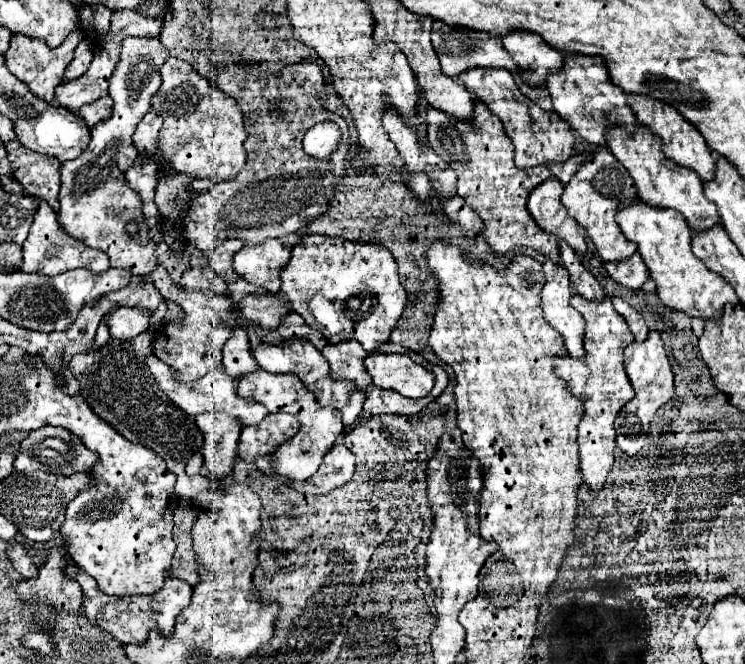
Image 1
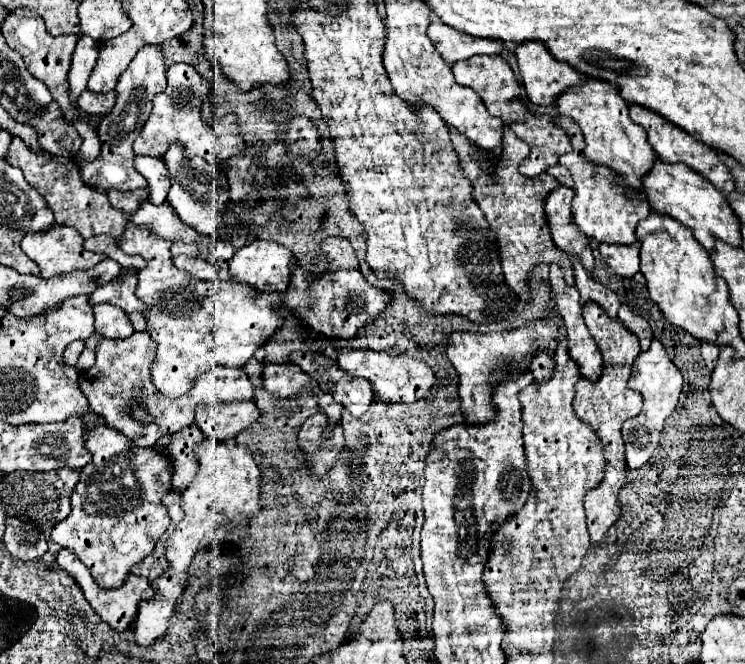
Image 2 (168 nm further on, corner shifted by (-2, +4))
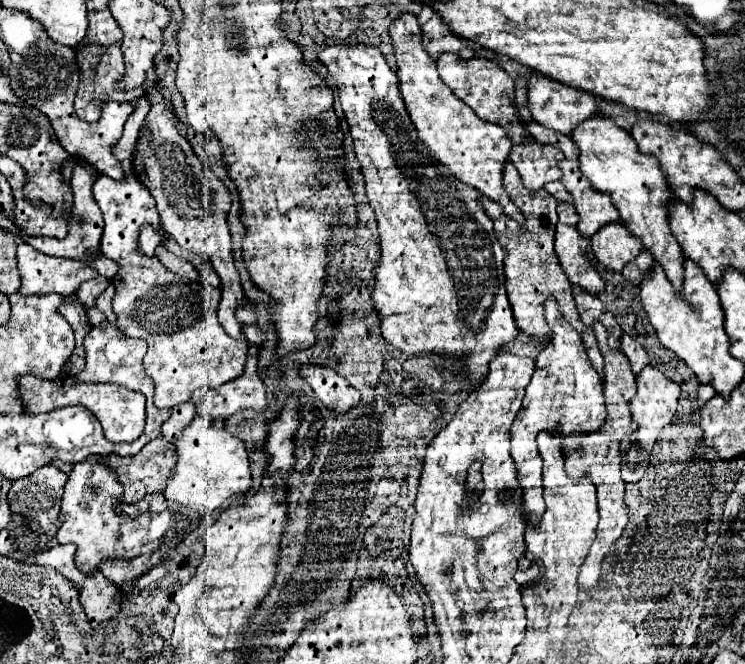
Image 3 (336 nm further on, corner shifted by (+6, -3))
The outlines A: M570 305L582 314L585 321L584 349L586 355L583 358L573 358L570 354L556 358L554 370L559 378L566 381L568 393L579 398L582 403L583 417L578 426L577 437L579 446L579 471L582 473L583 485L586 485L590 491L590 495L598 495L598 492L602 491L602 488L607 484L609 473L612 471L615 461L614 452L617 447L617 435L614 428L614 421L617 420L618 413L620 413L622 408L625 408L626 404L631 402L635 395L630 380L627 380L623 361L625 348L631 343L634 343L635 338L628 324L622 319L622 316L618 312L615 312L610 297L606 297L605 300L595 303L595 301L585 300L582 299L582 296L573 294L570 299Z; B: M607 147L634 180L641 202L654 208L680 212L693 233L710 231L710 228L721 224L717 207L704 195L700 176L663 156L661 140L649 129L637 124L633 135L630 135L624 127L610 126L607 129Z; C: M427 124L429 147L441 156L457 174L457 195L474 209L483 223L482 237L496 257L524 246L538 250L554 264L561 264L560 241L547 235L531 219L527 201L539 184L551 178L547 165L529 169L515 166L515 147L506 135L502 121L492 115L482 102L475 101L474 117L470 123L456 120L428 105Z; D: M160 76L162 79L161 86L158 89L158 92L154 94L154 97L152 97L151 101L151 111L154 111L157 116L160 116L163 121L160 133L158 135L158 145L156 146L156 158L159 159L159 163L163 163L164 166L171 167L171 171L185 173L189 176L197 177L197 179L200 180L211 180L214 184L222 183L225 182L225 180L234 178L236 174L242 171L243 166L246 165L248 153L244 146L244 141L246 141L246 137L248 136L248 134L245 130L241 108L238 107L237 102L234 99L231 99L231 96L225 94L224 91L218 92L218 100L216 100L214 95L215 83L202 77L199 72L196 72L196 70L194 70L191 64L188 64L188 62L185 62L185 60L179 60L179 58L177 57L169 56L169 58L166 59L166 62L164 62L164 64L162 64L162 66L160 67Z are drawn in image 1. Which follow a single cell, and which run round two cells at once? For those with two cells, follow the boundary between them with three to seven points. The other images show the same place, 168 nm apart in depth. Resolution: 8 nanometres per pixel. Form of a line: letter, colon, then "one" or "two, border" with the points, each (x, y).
A: one
B: one
C: one
D: one

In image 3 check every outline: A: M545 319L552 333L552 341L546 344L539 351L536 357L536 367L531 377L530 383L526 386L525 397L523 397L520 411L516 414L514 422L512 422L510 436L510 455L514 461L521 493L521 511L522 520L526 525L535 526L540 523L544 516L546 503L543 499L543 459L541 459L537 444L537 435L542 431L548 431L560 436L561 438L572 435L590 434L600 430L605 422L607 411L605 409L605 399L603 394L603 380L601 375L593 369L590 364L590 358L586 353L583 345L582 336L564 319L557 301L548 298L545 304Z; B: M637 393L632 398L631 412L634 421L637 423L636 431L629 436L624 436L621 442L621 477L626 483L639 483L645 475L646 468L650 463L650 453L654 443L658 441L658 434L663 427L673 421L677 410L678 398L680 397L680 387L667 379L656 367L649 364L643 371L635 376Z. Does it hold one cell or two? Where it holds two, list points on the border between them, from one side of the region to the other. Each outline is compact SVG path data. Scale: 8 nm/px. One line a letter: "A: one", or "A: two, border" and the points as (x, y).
A: one
B: one

